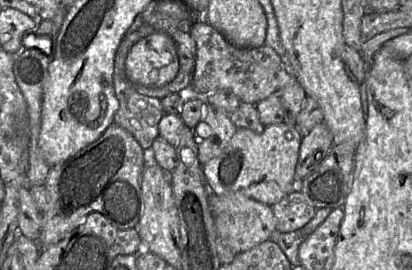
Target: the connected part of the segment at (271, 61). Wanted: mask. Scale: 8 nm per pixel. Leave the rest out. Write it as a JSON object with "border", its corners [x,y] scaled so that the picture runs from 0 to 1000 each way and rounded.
{"border":[[[478,59],[464,130],[478,196],[461,337],[473,359],[505,359],[529,333],[563,337],[592,381],[624,385],[675,344],[706,278],[706,256],[675,196],[646,167],[629,178],[578,178],[522,107],[495,59]]]}

